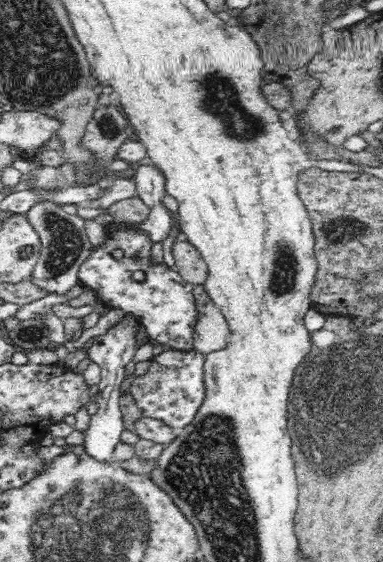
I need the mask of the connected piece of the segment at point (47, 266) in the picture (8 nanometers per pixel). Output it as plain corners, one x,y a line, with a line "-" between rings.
52,201
35,203
25,214
31,226
35,226
42,249
40,257
29,277
30,282
49,295
67,295
78,283
79,267
87,261
92,245
85,232
85,223
78,215
69,215
61,209
61,205

